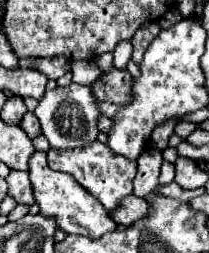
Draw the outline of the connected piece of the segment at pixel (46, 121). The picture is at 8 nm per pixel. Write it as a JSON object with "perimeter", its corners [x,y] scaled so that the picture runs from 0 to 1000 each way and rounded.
{"perimeter":[[[335,328],[325,344],[268,344],[249,360],[220,360],[211,383],[191,391],[191,415],[172,423],[172,462],[201,494],[201,534],[230,549],[249,589],[364,589],[421,565],[450,565],[469,542],[469,462],[478,447],[478,407],[421,336],[364,336]]]}

